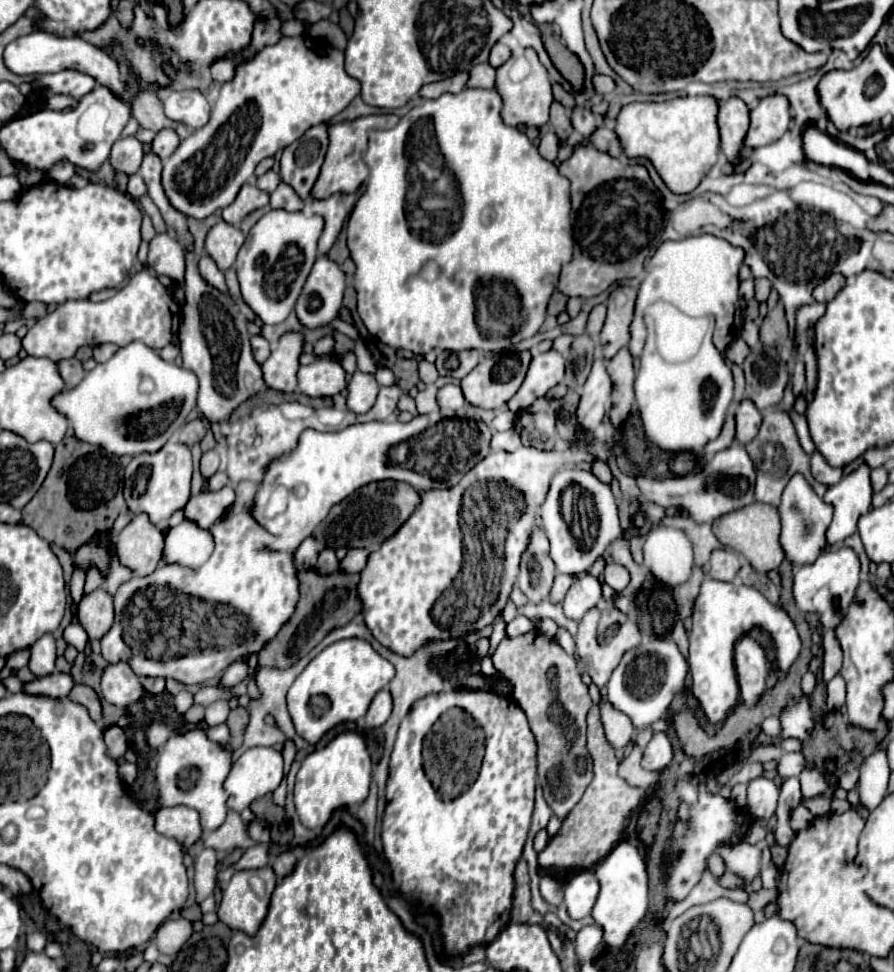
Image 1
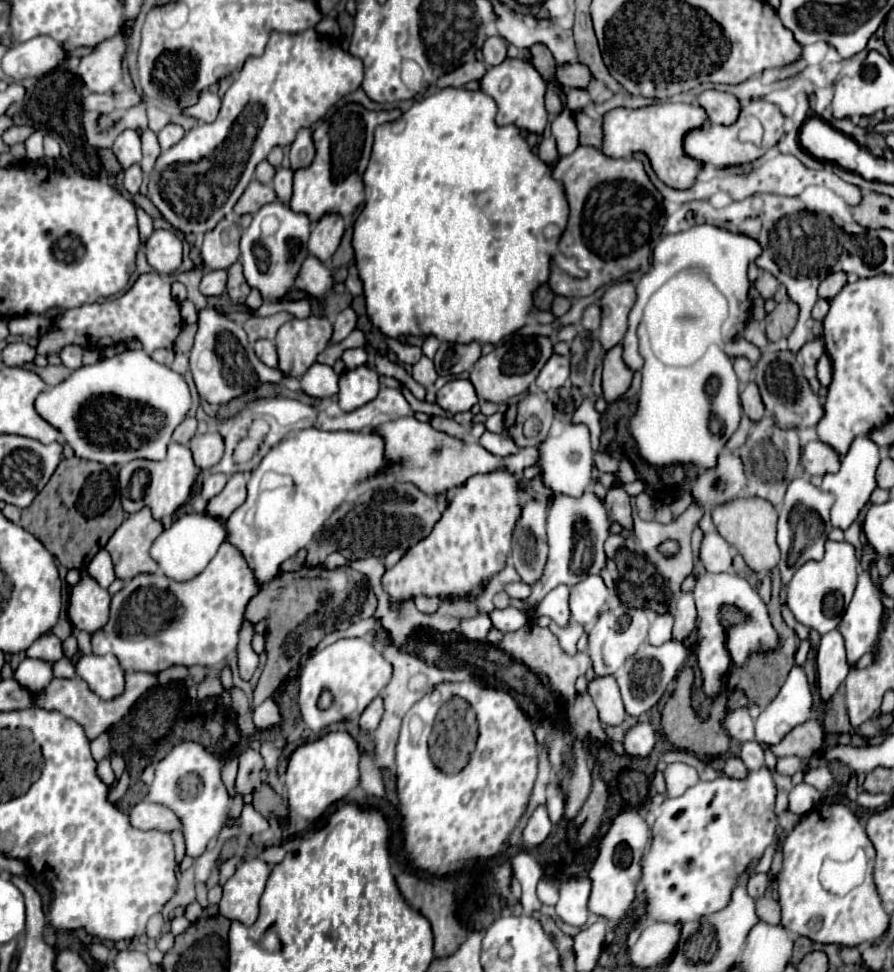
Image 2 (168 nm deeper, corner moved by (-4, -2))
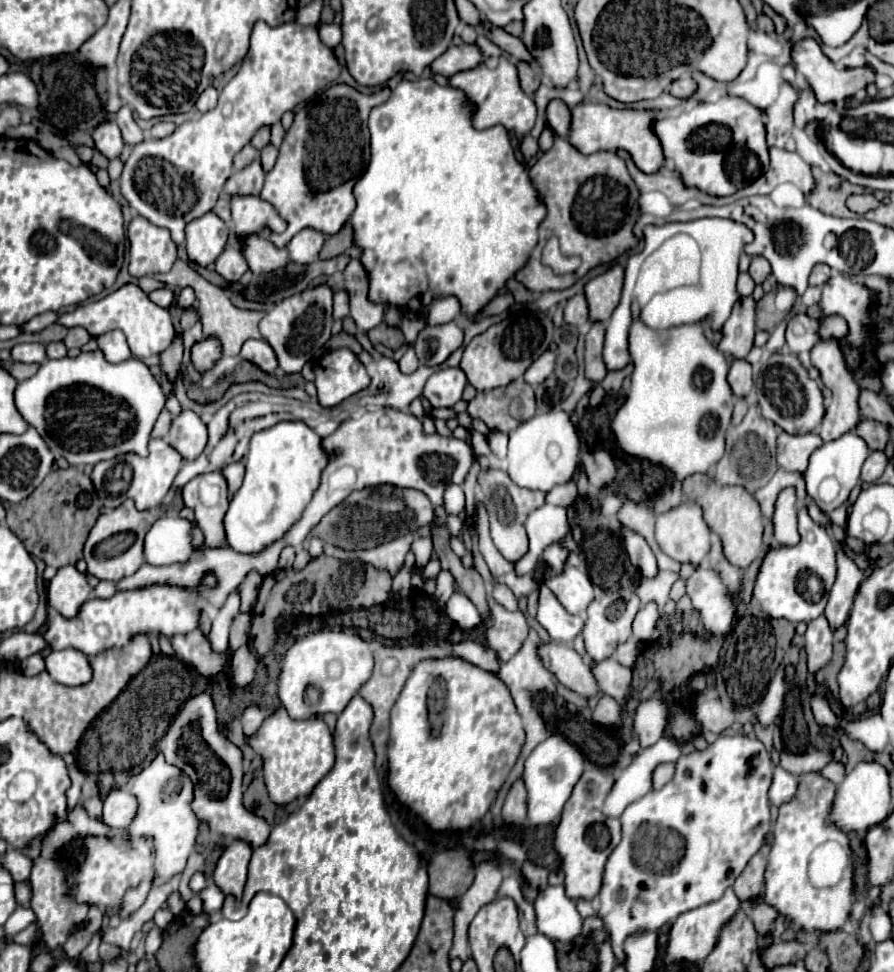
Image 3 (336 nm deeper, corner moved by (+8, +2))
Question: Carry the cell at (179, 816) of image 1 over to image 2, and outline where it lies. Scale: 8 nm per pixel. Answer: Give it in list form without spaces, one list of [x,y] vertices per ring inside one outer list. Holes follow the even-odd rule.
[[[141,800],[131,808],[129,824],[139,830],[161,830],[161,832],[171,832],[181,826],[177,816],[169,808],[145,800]]]

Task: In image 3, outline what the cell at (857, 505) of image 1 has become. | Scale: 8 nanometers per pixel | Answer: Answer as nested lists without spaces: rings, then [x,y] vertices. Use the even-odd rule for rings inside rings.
[[[847,432],[837,440],[825,442],[819,450],[815,450],[809,458],[809,466],[805,470],[805,480],[807,480],[807,496],[811,496],[817,506],[821,508],[821,512],[831,514],[835,508],[839,508],[841,504],[847,502],[851,490],[861,482],[861,466],[865,462],[865,458],[869,456],[869,448],[863,442],[863,438],[859,438],[855,432]]]

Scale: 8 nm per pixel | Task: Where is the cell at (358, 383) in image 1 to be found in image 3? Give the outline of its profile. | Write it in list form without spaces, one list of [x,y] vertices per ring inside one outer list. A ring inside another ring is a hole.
[[[347,348],[325,352],[315,362],[315,376],[317,398],[323,408],[333,408],[369,386],[365,366]]]

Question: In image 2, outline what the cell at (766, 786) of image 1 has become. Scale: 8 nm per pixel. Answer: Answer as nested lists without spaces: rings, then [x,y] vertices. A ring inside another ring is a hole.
[[[731,756],[731,758],[727,758],[727,762],[725,762],[725,774],[727,776],[731,776],[731,778],[743,778],[745,774],[747,774],[747,770],[745,770],[745,764],[741,762],[741,758],[737,758],[737,756]]]

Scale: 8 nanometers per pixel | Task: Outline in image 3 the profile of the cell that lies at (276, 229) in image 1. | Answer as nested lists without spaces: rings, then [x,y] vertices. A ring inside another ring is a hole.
[[[259,196],[231,198],[231,210],[235,234],[239,238],[249,238],[263,230],[283,232],[287,228],[287,222],[277,214],[277,210]]]

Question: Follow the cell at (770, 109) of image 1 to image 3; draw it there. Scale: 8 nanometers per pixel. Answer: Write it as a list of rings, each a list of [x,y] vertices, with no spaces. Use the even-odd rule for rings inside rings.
[[[725,96],[717,102],[701,102],[691,112],[683,112],[679,116],[659,118],[655,122],[655,134],[663,144],[665,158],[673,160],[679,174],[683,174],[683,182],[687,182],[687,186],[695,186],[713,196],[729,196],[737,192],[739,188],[751,184],[755,178],[765,174],[769,166],[763,112],[743,98]]]

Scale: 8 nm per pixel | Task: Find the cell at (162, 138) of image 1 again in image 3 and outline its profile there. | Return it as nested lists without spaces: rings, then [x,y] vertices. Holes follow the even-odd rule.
[[[157,122],[153,128],[151,128],[151,138],[165,138],[169,136],[171,132],[175,130],[175,124],[173,122]]]

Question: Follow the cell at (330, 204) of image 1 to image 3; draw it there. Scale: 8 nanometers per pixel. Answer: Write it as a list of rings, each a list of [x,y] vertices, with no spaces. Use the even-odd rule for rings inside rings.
[[[305,228],[287,244],[287,250],[289,250],[289,256],[293,262],[311,264],[317,260],[317,254],[319,254],[323,242],[325,242],[323,232],[313,230],[313,228]]]

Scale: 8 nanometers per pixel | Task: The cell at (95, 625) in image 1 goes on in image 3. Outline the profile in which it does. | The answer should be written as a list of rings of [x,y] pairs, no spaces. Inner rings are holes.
[[[75,566],[59,568],[47,588],[49,606],[57,610],[63,618],[75,618],[89,596],[91,586],[85,574],[81,574]]]

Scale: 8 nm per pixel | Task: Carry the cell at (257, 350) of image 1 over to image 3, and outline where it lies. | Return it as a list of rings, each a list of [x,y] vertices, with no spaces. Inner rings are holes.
[[[247,340],[239,352],[239,356],[255,366],[259,366],[263,372],[273,372],[277,368],[277,358],[271,346],[265,340]]]

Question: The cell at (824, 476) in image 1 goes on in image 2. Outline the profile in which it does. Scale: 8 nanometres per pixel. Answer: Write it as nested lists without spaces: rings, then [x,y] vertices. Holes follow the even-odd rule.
[[[811,440],[805,444],[805,448],[801,452],[801,464],[809,476],[813,476],[813,474],[823,476],[827,472],[837,472],[841,460],[839,460],[837,450],[833,450],[831,446],[827,446],[821,440]]]

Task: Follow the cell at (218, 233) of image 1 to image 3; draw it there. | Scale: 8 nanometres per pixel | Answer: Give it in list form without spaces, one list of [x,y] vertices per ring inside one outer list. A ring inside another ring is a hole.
[[[207,212],[187,226],[187,254],[199,266],[213,264],[225,250],[229,240],[229,226],[215,214]]]

